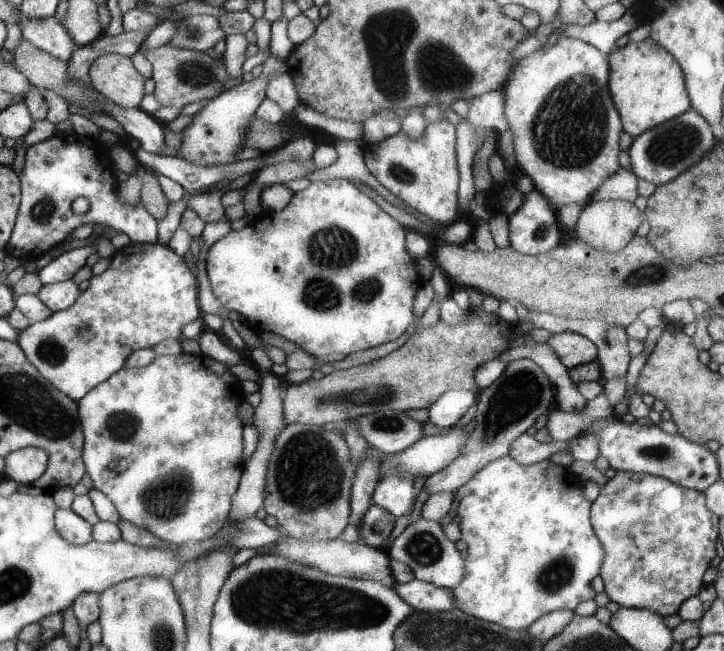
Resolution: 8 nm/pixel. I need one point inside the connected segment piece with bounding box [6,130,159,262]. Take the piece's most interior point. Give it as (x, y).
(66, 166)

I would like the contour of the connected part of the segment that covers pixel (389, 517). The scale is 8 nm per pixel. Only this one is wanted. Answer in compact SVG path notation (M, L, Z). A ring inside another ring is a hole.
M372 504L358 525L359 542L377 549L387 547L395 520L395 516L389 510Z

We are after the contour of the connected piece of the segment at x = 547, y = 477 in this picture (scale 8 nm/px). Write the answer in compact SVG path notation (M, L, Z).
M509 454L501 456L483 466L476 474L473 474L458 490L454 492L460 497L457 508L457 518L461 528L461 539L467 542L465 573L459 585L453 588L455 608L473 616L474 618L499 624L510 630L526 630L538 618L544 617L550 611L556 609L570 609L571 611L584 600L594 600L592 590L592 578L598 576L600 566L604 564L605 549L601 539L597 537L593 524L590 524L590 501L582 496L582 484L580 480L572 476L570 468L552 463L550 459L534 463L533 465L522 465L516 462Z

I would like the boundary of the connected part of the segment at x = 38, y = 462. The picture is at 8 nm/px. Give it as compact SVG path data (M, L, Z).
M26 447L8 453L4 457L4 475L19 485L37 481L48 468L49 451L38 447Z

